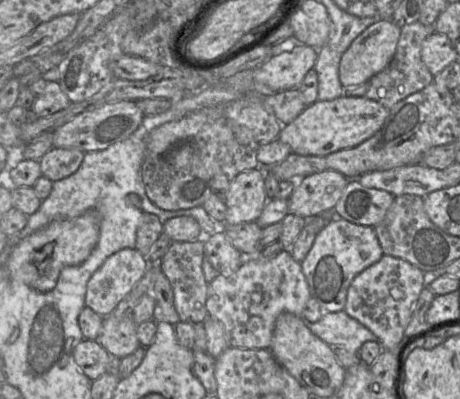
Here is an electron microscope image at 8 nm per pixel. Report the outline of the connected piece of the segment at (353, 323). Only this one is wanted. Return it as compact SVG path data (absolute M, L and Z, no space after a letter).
M344 310L324 312L317 322L303 318L305 325L313 334L332 348L343 348L351 353L359 354L361 346L367 341L378 341L377 337Z

